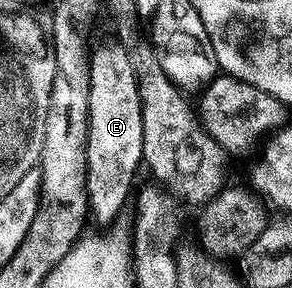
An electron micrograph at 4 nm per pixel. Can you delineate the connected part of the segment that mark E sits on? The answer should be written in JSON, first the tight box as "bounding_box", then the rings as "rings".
{"bounding_box":[86,45,143,223],"rings":[[[101,45],[89,58],[89,138],[87,139],[86,195],[88,212],[109,223],[120,211],[133,185],[133,172],[142,168],[143,115],[135,67],[131,67],[128,48]]]}

